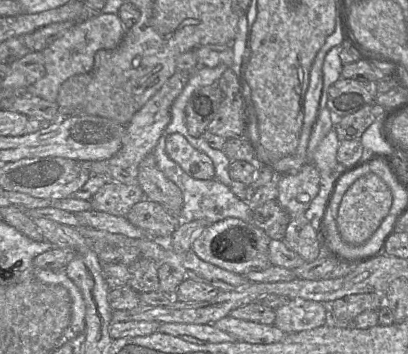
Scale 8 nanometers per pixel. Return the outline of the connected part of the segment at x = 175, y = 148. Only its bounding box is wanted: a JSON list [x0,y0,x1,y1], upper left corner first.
[165,133,215,180]

